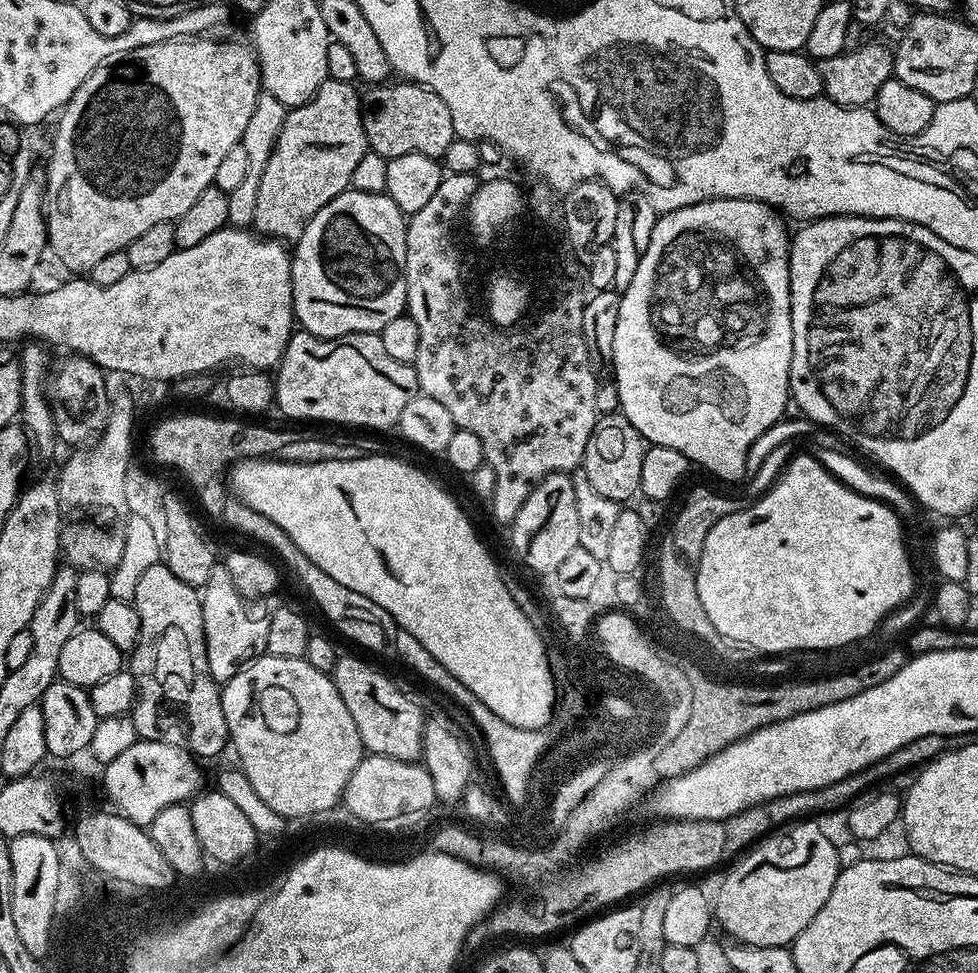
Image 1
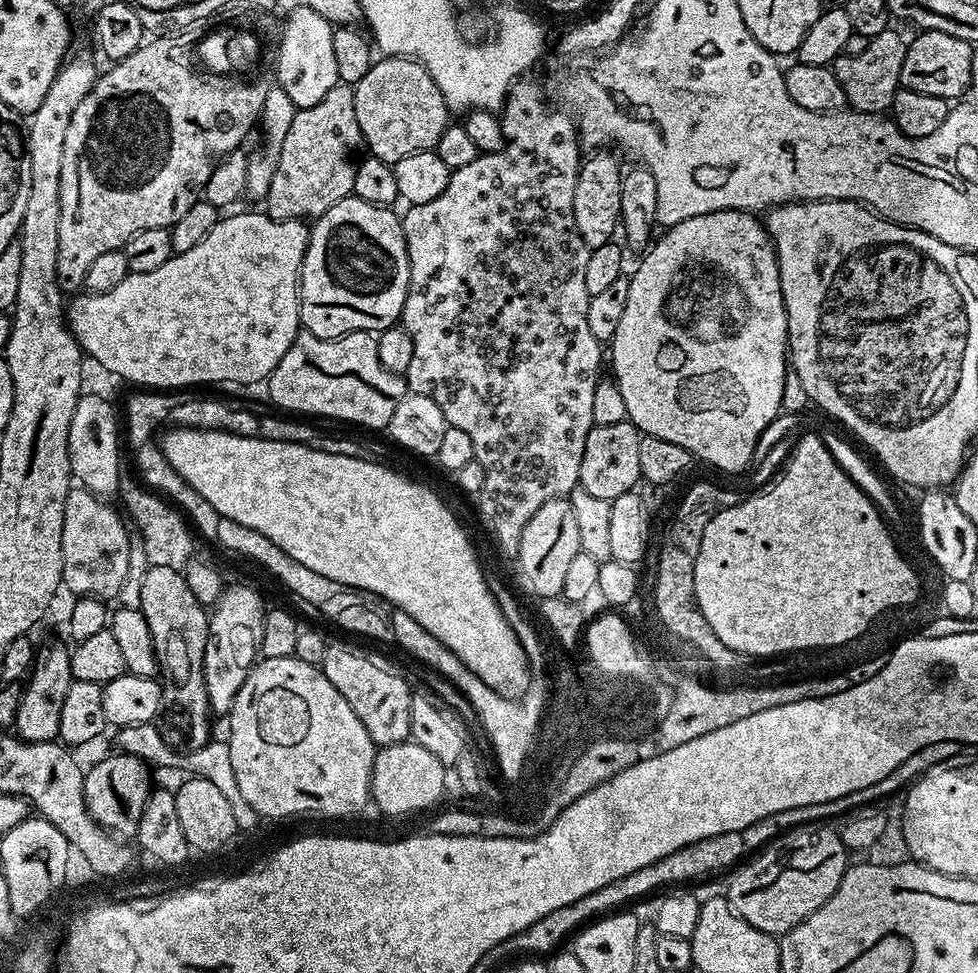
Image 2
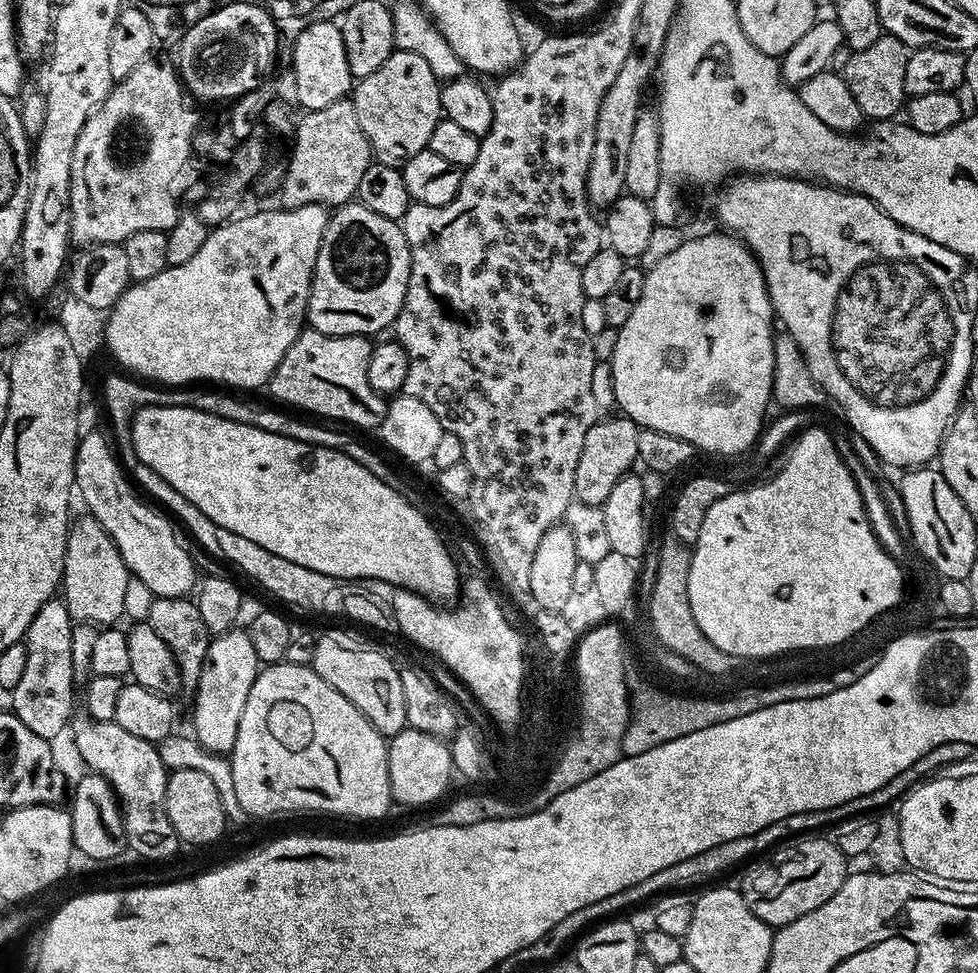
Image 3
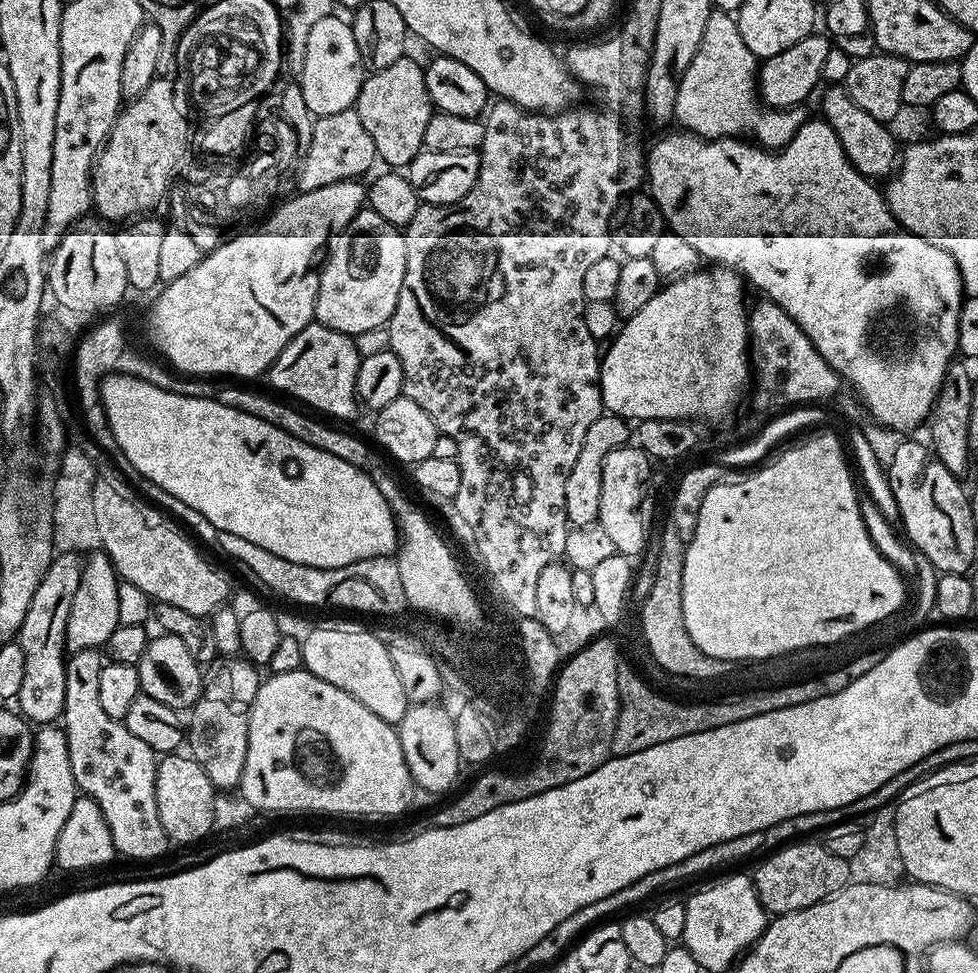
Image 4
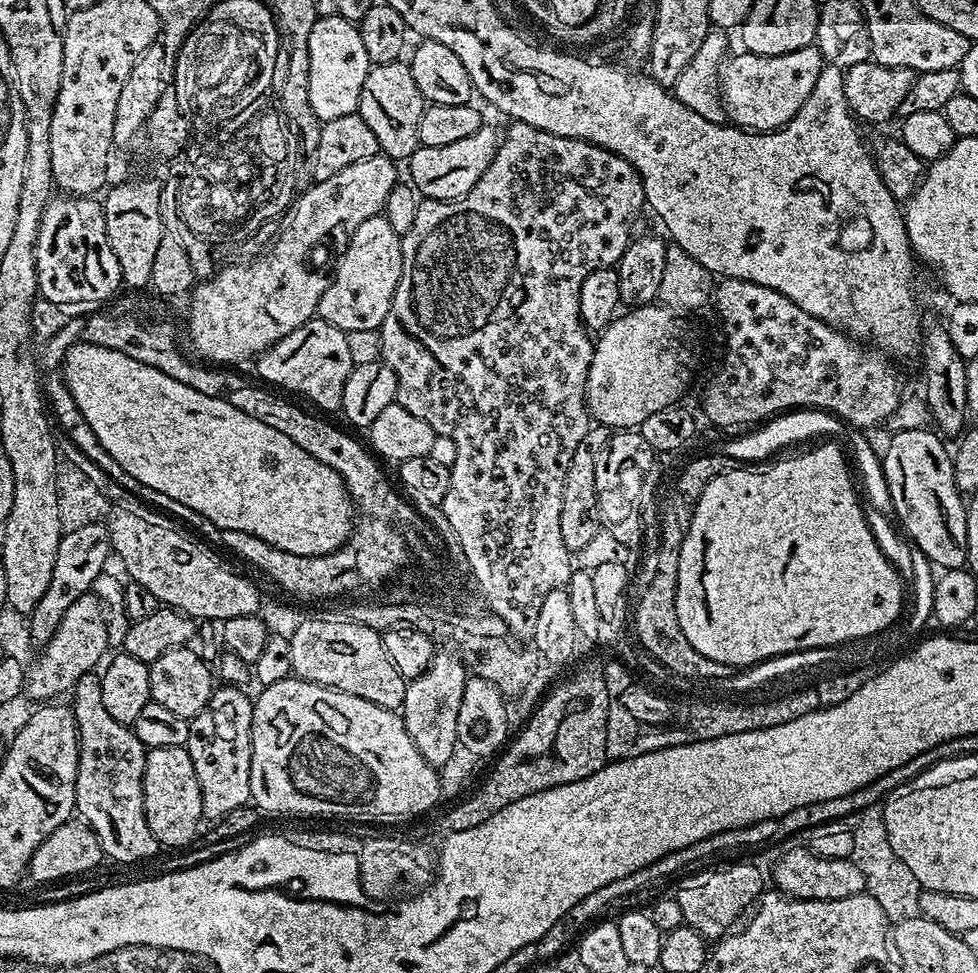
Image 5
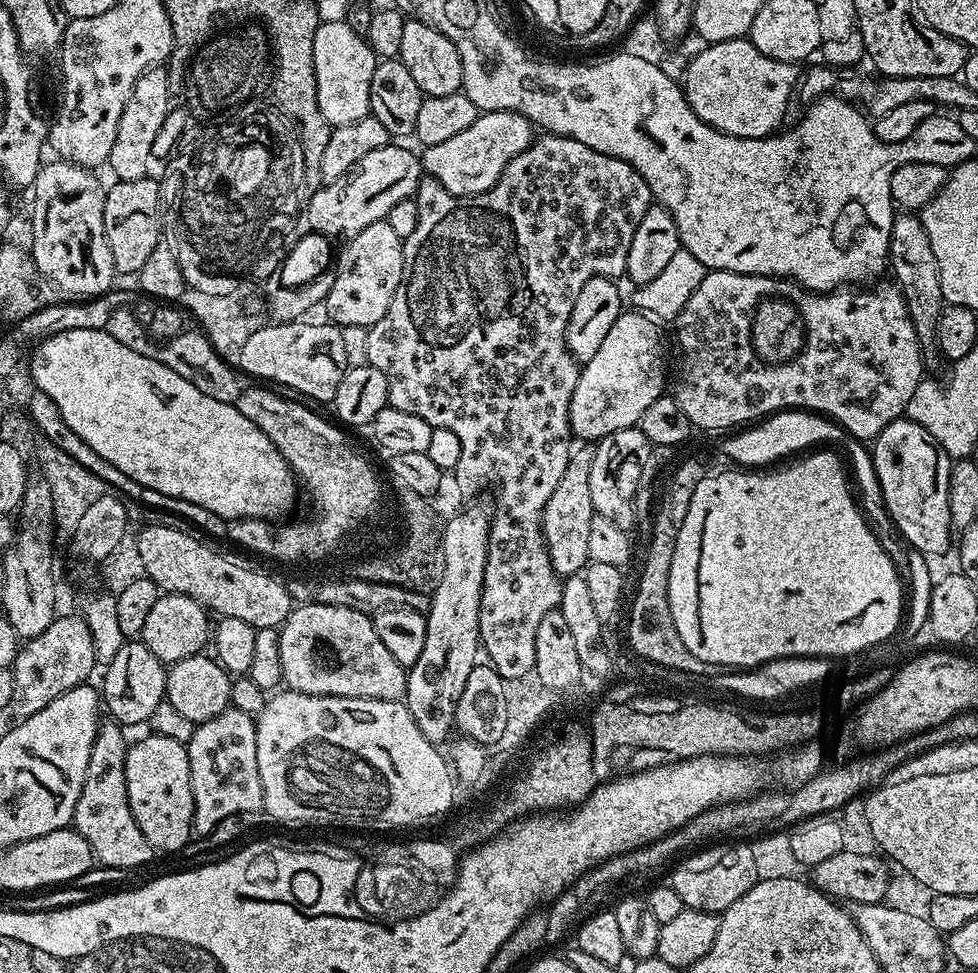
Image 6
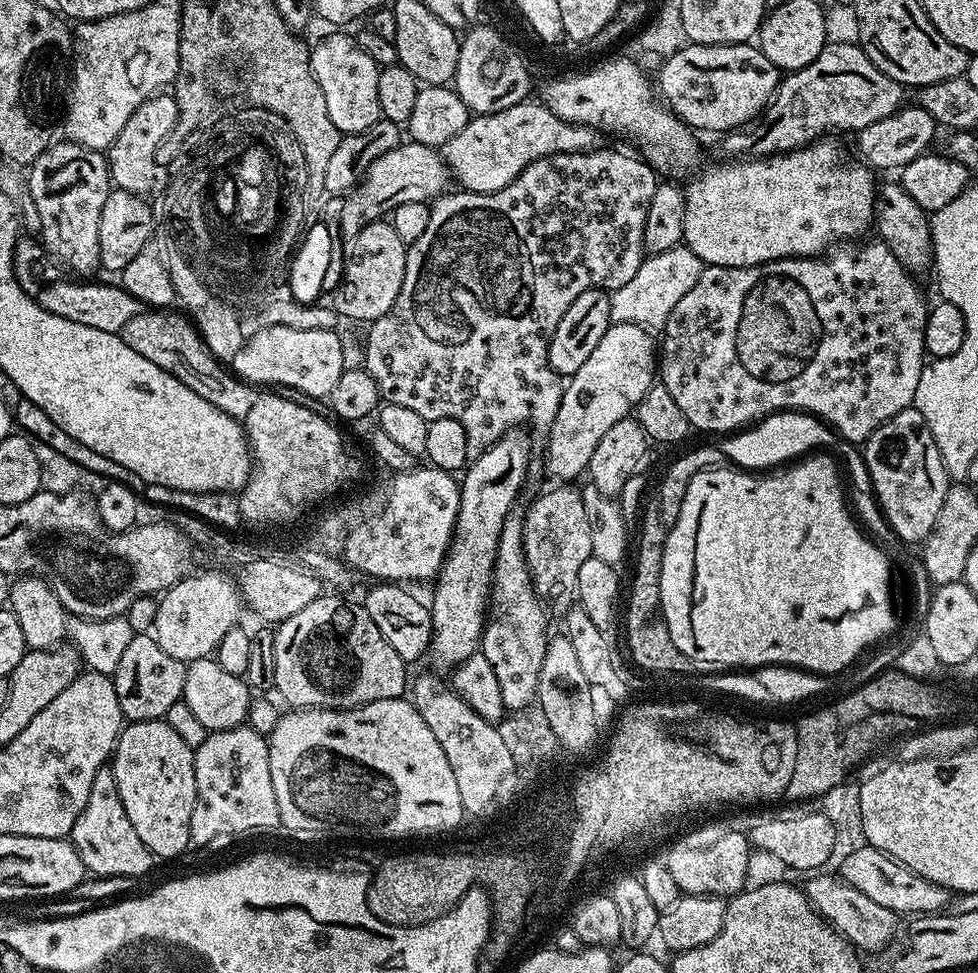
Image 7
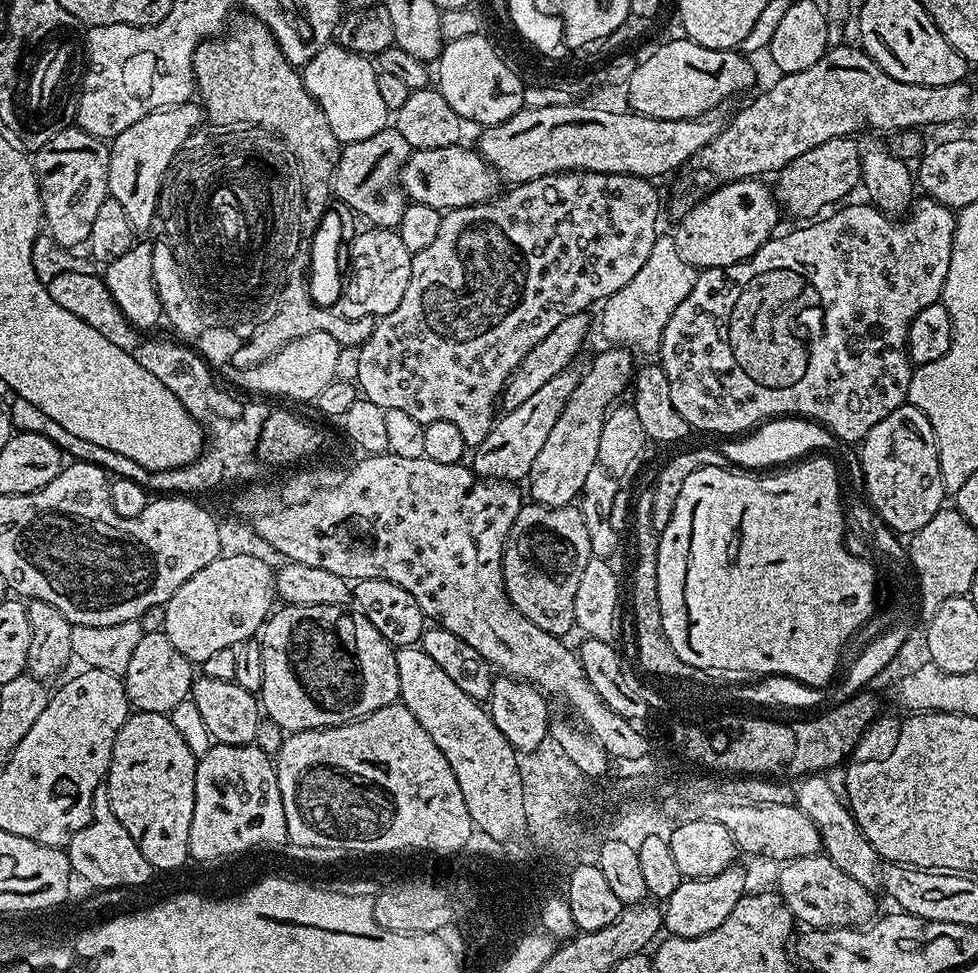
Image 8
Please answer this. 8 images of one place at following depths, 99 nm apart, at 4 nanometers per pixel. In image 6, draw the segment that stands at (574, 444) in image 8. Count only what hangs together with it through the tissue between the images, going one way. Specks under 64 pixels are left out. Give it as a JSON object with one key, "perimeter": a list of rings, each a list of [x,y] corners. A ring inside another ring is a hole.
{"perimeter":[[[624,310],[619,318],[614,322],[610,330],[606,333],[606,338],[602,341],[602,346],[595,351],[594,358],[582,364],[580,377],[578,378],[578,386],[574,386],[574,398],[570,398],[570,426],[572,427],[573,437],[580,442],[599,442],[603,436],[614,434],[614,430],[622,430],[623,428],[634,428],[639,425],[642,414],[646,414],[646,409],[652,405],[660,396],[665,395],[664,388],[664,340],[660,337],[657,321],[653,317],[639,310]]]}

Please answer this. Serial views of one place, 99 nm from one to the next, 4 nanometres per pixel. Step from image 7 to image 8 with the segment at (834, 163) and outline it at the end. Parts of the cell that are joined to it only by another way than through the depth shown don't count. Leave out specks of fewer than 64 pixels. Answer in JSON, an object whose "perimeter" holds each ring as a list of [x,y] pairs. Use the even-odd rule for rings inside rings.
{"perimeter":[[[760,178],[729,180],[705,200],[697,199],[691,212],[679,217],[680,229],[674,232],[678,254],[697,270],[725,268],[752,257],[777,231],[778,201],[773,189],[764,183]]]}

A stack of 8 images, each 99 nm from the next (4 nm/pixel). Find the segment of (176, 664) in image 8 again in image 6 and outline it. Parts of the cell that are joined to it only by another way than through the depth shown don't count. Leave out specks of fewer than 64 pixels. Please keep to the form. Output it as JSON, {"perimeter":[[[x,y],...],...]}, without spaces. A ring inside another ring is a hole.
{"perimeter":[[[129,639],[114,654],[114,658],[103,669],[104,688],[102,687],[102,704],[113,721],[121,726],[128,724],[143,725],[154,714],[154,709],[159,704],[165,703],[166,678],[168,677],[166,666],[139,639]]]}

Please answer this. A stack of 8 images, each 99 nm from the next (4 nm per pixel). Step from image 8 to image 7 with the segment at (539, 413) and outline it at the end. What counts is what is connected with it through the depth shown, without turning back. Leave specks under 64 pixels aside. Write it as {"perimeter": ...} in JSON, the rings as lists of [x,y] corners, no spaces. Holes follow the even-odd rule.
{"perimeter":[[[520,430],[507,432],[501,440],[479,453],[467,465],[463,473],[464,480],[462,476],[459,481],[460,505],[456,528],[452,532],[452,545],[448,548],[444,565],[435,578],[436,589],[432,592],[432,600],[430,599],[430,656],[447,670],[466,662],[480,647],[486,613],[490,608],[492,570],[496,565],[498,538],[502,534],[506,518],[514,511],[515,504],[512,503],[524,484],[524,474],[528,470],[528,440],[522,433]]]}

